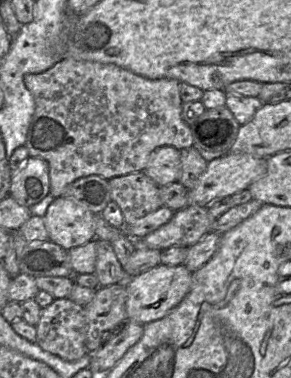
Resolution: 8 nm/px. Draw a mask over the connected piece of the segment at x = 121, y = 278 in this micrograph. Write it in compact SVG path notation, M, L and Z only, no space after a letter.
M97 240L96 250L97 258L94 275L96 275L100 287L124 282L127 277L111 243Z

